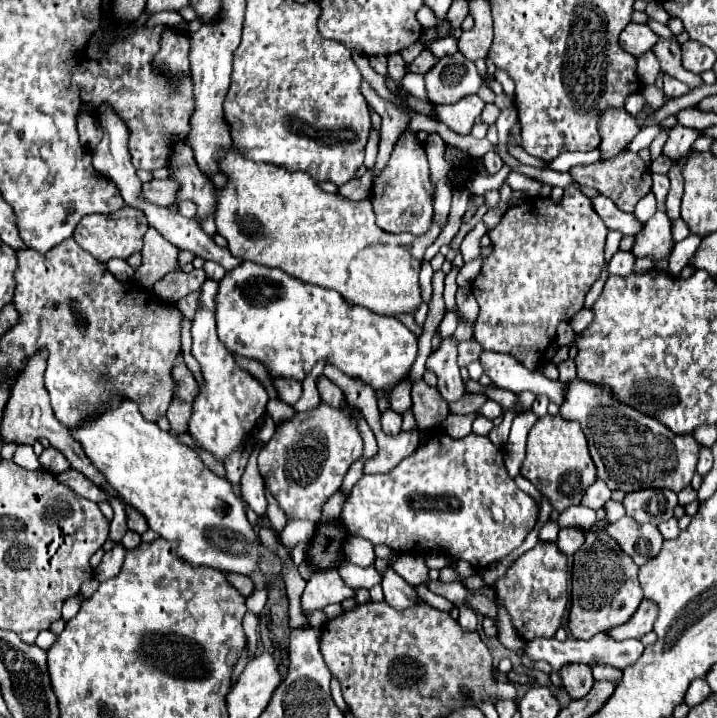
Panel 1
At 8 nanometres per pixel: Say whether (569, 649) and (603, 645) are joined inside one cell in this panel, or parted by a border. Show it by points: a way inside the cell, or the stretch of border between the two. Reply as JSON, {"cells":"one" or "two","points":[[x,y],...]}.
{"cells":"one","points":[[568,647]]}

